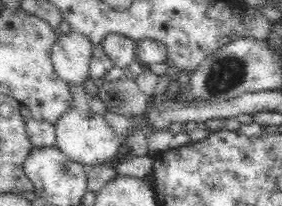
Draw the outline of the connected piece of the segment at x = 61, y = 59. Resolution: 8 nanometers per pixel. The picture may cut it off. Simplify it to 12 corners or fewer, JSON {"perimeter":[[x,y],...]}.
{"perimeter":[[73,31],[59,38],[50,57],[58,78],[84,86],[94,46]]}

